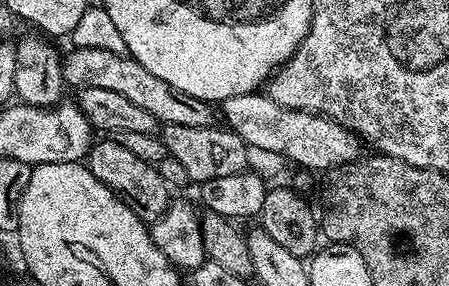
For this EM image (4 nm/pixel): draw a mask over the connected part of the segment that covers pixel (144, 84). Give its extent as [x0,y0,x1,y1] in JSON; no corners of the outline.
[61,48,215,126]

